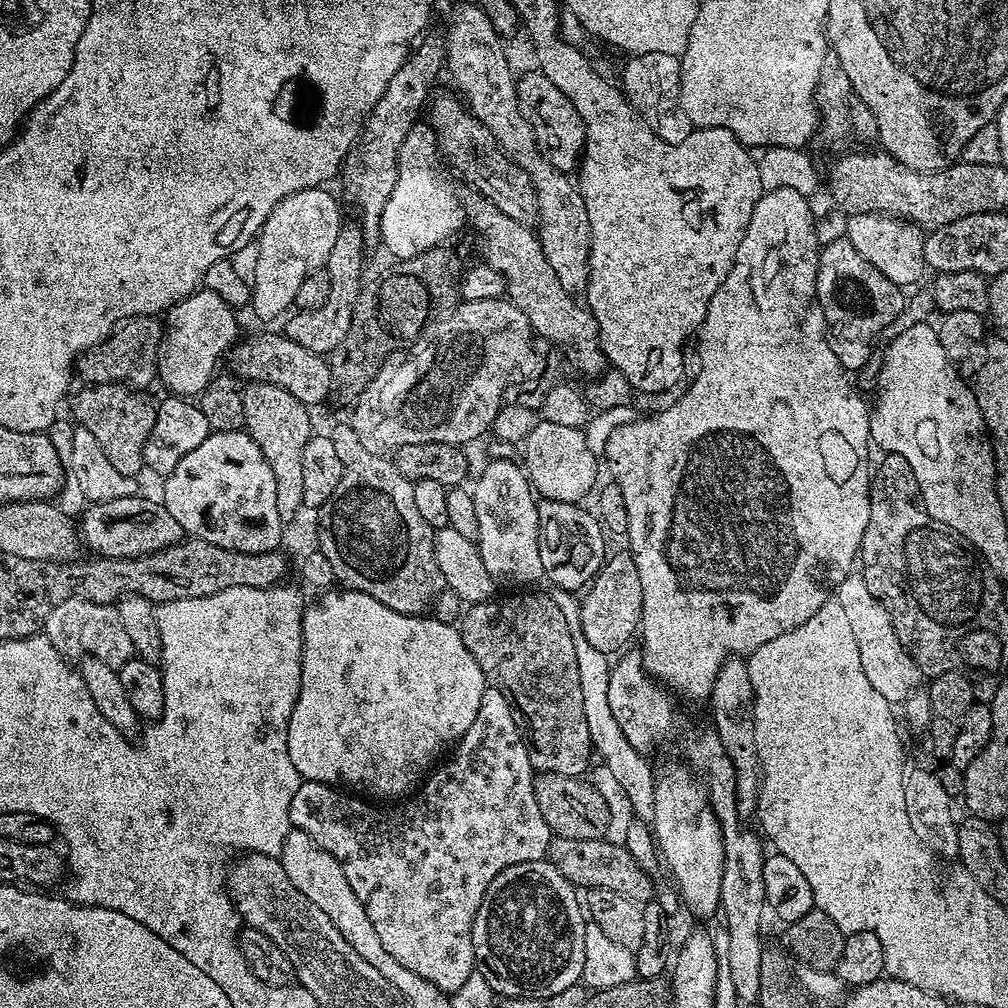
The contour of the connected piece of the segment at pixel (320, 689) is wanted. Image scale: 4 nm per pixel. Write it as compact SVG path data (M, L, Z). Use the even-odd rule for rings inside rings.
M351 590L336 591L340 592L328 592L325 596L318 597L313 608L310 606L304 608L304 655L300 658L300 689L288 719L290 762L294 762L294 770L298 770L301 781L313 780L339 786L341 789L351 790L368 798L400 795L403 797L411 793L421 783L425 773L455 745L457 740L464 737L466 730L470 730L471 723L478 716L478 706L482 706L482 694L486 687L484 675L478 662L474 662L474 654L466 650L466 642L462 642L459 627L452 625L451 628L440 620L424 620L428 618L420 614L414 616L398 614L382 606L382 602L370 598L370 594Z

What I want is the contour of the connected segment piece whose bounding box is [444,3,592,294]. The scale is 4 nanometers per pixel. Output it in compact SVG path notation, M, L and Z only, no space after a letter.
M479 3L460 4L452 12L448 20L448 32L444 36L447 71L452 71L452 80L457 84L459 95L466 101L466 106L490 130L492 139L526 174L530 174L530 182L534 182L534 190L538 194L538 235L542 254L550 261L554 274L558 274L558 282L567 292L583 293L588 287L590 266L590 218L586 214L586 202L582 198L577 181L567 172L559 172L544 156L540 149L539 138L534 134L526 114L522 114L522 106L518 104L516 93L517 73L512 73L512 64L508 61L508 52L504 49L505 37L501 36L491 16L484 11Z

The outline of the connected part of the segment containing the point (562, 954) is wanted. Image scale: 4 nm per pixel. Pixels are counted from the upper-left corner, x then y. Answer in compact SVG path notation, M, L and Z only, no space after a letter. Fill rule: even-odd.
M547 859L510 866L499 872L494 882L490 882L482 898L482 906L478 906L476 916L472 919L472 941L477 961L482 965L484 977L493 993L504 998L553 996L562 994L566 986L581 983L586 916L582 911L581 897L579 900L576 894L577 889Z

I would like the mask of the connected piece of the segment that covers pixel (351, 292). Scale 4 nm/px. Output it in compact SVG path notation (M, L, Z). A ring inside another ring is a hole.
M341 223L338 238L331 247L326 263L328 271L332 273L330 298L326 298L326 302L322 306L318 306L318 310L293 311L287 317L288 325L282 328L284 335L314 352L330 354L335 350L338 342L342 342L342 338L346 338L346 330L350 330L350 322L354 318L354 302L358 302L358 294L366 279L364 248L366 249L366 241L359 223Z

